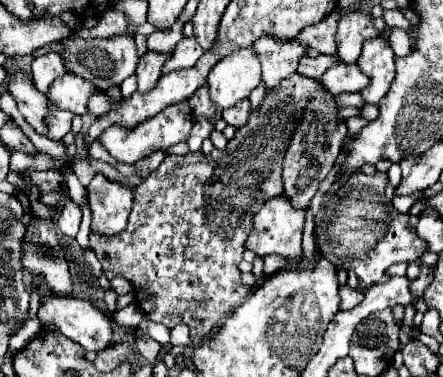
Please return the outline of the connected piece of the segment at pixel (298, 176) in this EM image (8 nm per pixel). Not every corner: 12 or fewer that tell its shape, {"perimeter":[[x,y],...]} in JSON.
{"perimeter":[[313,94],[283,162],[283,196],[311,204],[347,136],[337,98]]}

